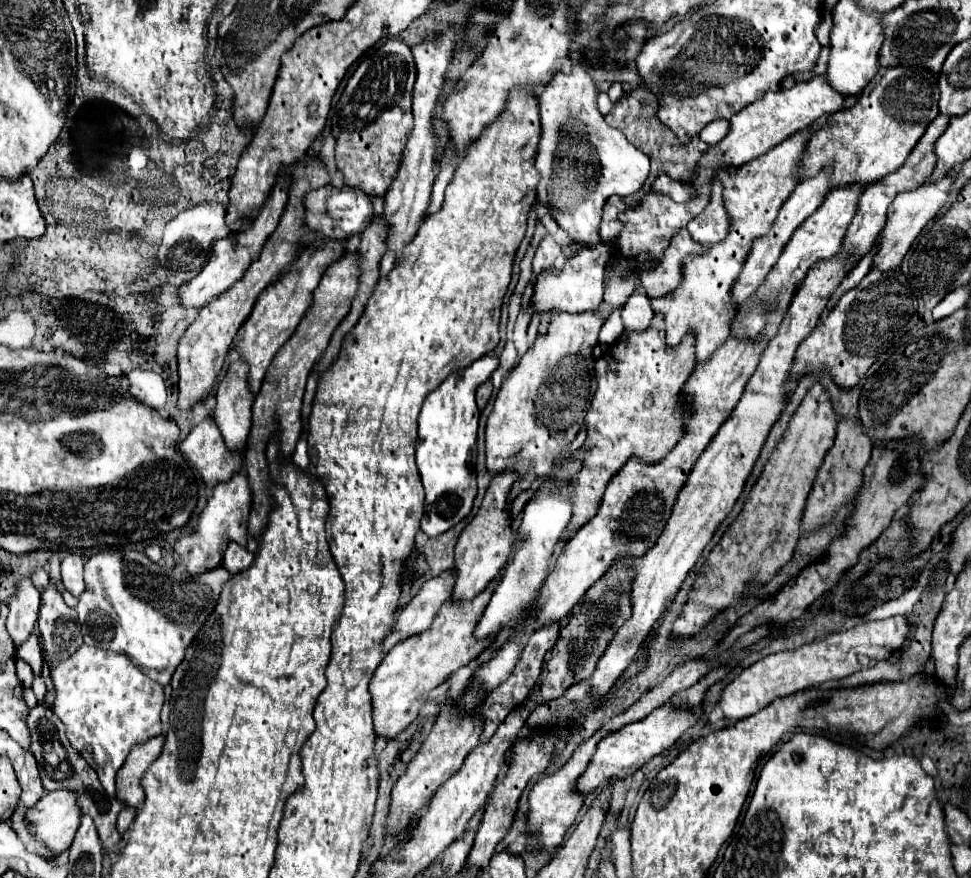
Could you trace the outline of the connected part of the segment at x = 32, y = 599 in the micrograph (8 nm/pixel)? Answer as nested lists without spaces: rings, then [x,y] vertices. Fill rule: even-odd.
[[[22,579],[16,585],[14,595],[8,599],[8,619],[6,627],[8,633],[14,639],[14,645],[18,647],[28,635],[34,631],[36,621],[38,621],[38,609],[40,609],[40,593],[34,587],[32,579]]]

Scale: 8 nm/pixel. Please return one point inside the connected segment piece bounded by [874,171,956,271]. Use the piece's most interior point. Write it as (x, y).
(910, 212)

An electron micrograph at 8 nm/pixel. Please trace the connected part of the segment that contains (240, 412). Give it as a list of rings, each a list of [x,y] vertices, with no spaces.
[[[234,361],[218,385],[216,393],[216,409],[212,413],[226,447],[232,453],[242,453],[248,441],[248,427],[252,425],[250,407],[254,403],[252,393],[246,383],[248,367],[244,363]]]

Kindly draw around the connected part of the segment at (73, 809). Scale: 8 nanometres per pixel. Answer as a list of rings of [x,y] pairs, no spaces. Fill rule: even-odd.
[[[70,791],[46,793],[26,813],[28,831],[46,847],[50,859],[56,859],[68,851],[76,827],[80,825],[80,809],[76,807],[76,795]]]

